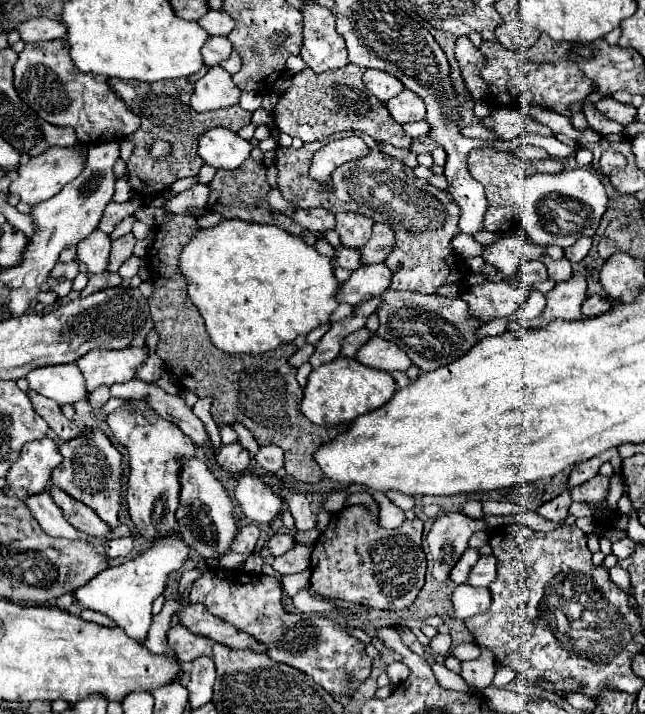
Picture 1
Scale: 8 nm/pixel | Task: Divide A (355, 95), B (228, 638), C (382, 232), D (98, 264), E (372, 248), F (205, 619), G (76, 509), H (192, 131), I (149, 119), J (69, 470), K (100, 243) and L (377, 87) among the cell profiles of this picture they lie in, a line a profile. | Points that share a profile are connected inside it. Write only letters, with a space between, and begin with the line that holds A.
A
B F
C E
D K
G
H I
J
L

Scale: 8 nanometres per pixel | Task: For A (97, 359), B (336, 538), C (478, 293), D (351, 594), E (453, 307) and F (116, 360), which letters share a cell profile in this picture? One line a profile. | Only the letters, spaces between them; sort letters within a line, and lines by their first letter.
A F
B D
C
E

